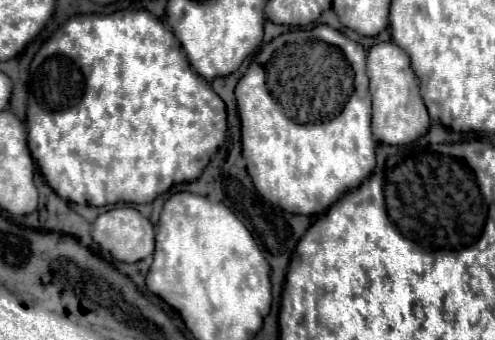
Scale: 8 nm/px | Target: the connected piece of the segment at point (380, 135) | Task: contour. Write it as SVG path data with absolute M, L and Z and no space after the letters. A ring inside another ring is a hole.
M394 41L372 45L368 51L368 77L372 95L372 133L376 141L386 145L406 145L428 131L428 111L420 97L410 57L404 49L400 49Z

